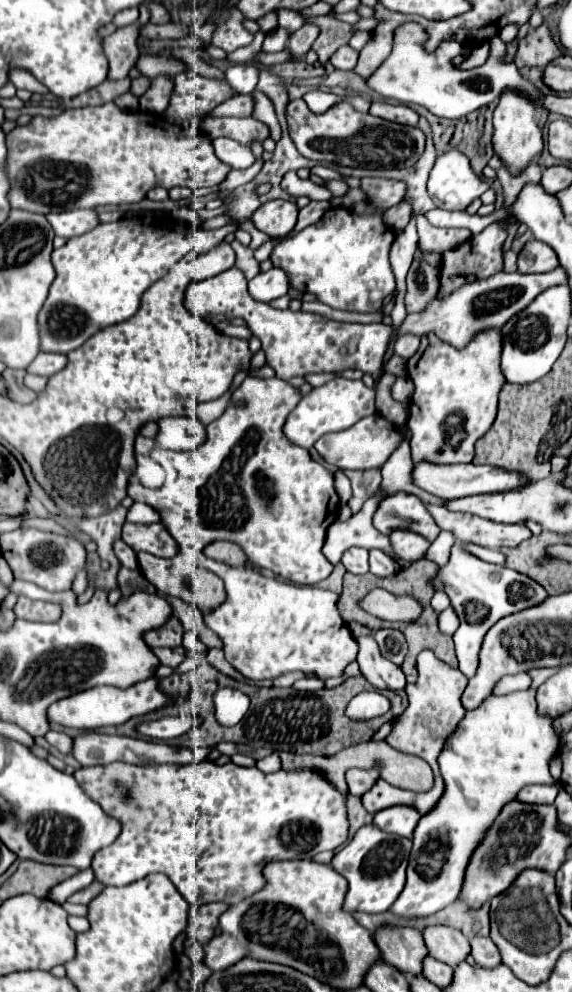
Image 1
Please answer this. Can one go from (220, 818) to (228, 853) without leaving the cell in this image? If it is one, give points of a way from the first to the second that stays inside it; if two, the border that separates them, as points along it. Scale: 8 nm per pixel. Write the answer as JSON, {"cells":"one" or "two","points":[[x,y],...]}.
{"cells":"one","points":[[228,847]]}

